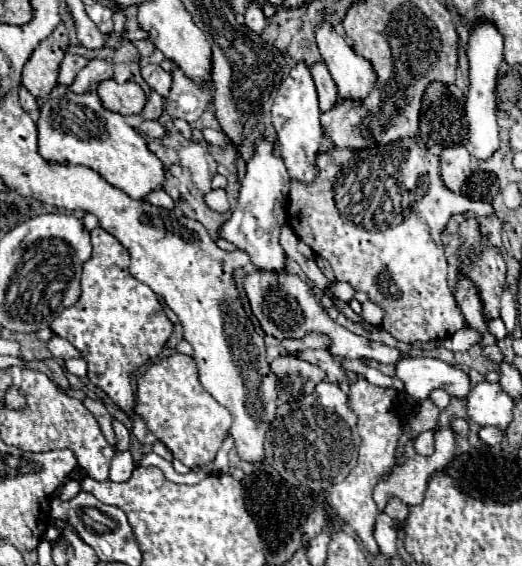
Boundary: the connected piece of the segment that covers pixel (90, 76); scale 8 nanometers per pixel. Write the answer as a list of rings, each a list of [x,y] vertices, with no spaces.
[[[93,59],[83,67],[75,81],[69,85],[71,93],[93,93],[101,81],[107,81],[113,77],[113,63],[103,59]]]

